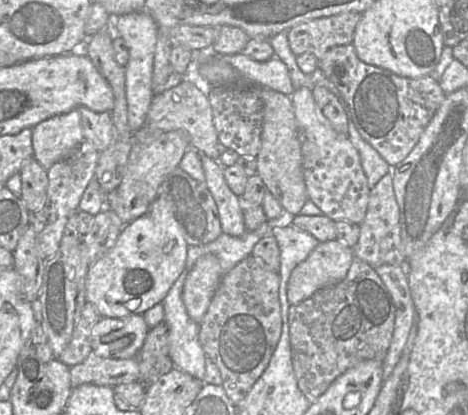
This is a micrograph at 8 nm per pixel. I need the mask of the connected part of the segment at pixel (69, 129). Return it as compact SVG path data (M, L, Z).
M78 109L47 118L32 128L34 158L45 170L70 154L83 140Z

